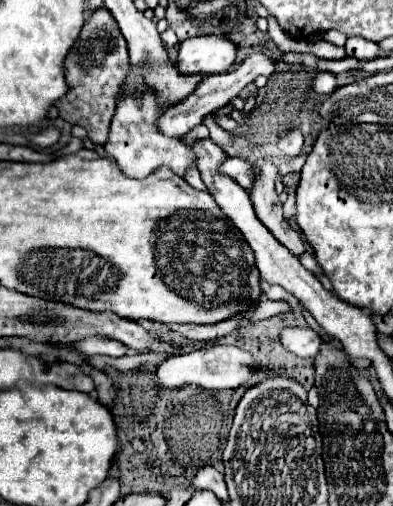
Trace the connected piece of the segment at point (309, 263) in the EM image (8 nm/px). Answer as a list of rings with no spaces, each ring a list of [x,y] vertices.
[[[304,252],[300,256],[299,260],[305,268],[312,271],[315,274],[315,276],[318,278],[318,280],[320,280],[324,288],[326,288],[328,291],[334,294],[334,290],[332,288],[332,284],[330,280],[328,280],[328,277],[326,275],[324,275],[323,270],[318,265],[312,254],[309,254],[308,252]]]

